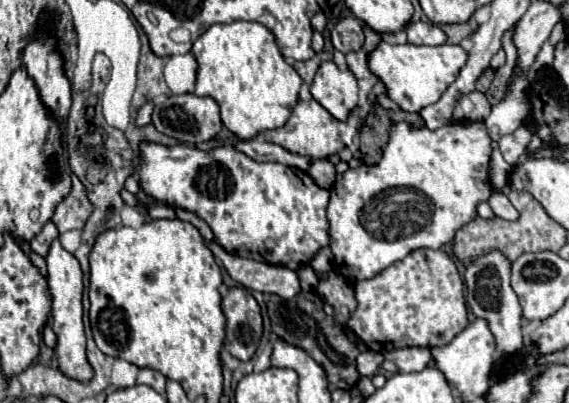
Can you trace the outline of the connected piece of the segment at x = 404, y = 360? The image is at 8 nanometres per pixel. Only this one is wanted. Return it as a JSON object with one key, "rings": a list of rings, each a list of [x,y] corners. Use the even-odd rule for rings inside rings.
{"rings":[[[405,347],[383,353],[385,359],[393,361],[399,371],[421,371],[431,363],[431,353],[427,347]]]}

